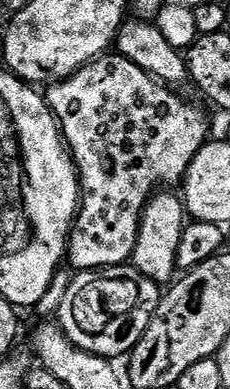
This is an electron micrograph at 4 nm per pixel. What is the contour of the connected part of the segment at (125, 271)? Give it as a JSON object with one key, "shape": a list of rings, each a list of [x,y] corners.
{"shape":[[[133,264],[114,265],[111,269],[82,271],[61,294],[56,318],[61,332],[77,349],[97,357],[125,358],[144,335],[150,315],[162,301],[159,282],[150,281]]]}

